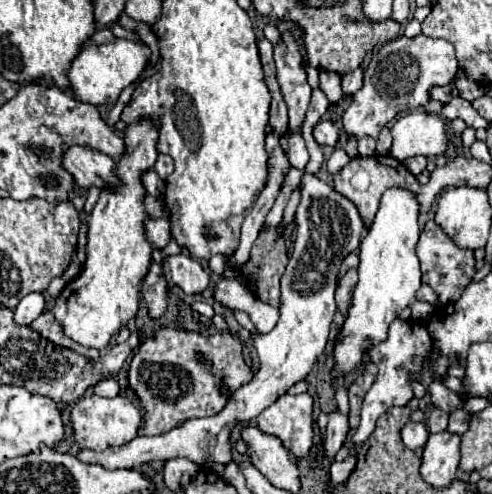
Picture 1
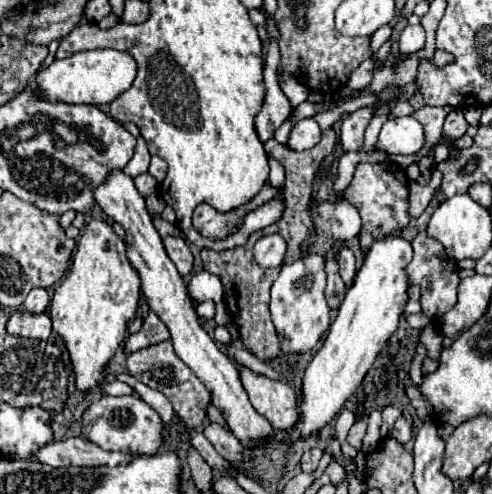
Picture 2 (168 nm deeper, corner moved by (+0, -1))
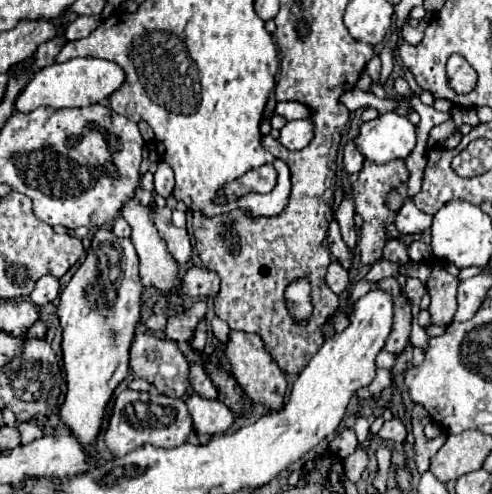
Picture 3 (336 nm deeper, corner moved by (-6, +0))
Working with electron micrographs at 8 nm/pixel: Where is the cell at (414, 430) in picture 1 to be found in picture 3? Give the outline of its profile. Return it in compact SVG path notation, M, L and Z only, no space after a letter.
M390 419L382 425L382 429L378 431L378 437L384 441L392 441L392 443L402 443L406 439L406 427L400 419Z

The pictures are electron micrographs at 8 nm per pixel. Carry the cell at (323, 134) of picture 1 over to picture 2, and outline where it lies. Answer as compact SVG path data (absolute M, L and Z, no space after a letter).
M304 118L290 132L288 146L292 150L308 150L314 148L320 142L320 138L322 138L322 130L318 122L314 122L314 118Z

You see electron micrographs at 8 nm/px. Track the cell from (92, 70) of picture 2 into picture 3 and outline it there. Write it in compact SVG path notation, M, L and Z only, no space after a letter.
M84 57L84 59L70 59L66 63L54 63L50 67L44 67L36 71L24 91L14 101L14 109L18 113L30 113L38 109L40 105L50 105L56 109L62 107L86 107L100 103L108 95L112 95L120 85L124 83L124 71L106 59L96 57Z

